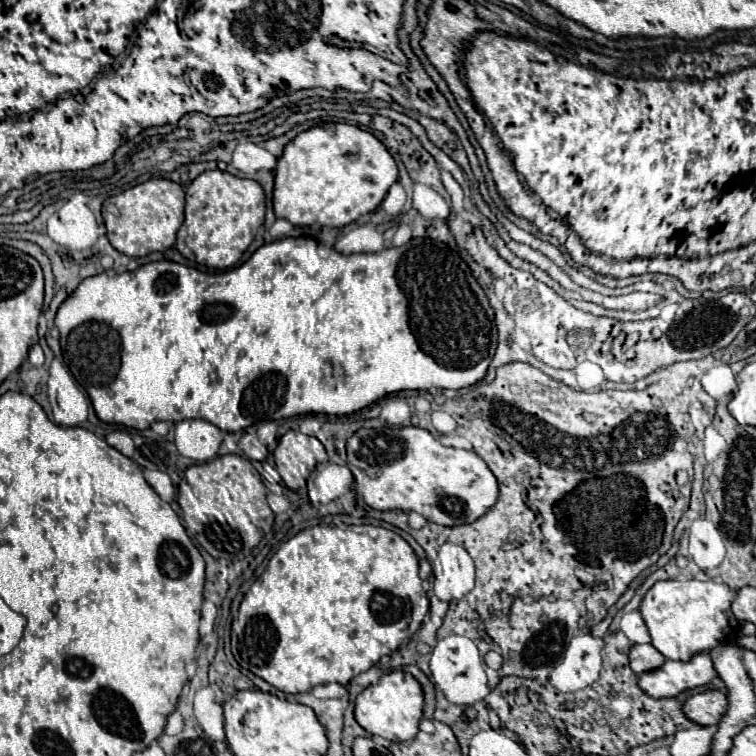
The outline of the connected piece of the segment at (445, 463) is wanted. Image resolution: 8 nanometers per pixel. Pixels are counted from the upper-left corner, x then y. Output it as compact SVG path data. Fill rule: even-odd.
M405 426L405 428L399 428L399 430L391 430L391 428L361 428L357 430L349 440L347 440L347 466L349 470L353 472L355 476L355 490L359 496L363 496L365 504L369 504L373 510L403 510L403 512L419 512L423 514L429 522L435 522L435 524L441 524L441 526L459 526L459 524L469 524L469 522L475 522L477 518L481 518L495 502L497 502L497 480L493 476L493 472L487 468L487 464L471 450L457 450L457 448L449 448L449 446L443 446L433 434L429 434L427 430L423 428L417 428L417 426Z

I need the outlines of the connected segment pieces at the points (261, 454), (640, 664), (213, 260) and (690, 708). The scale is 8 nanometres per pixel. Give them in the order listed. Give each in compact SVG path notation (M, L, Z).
M245 432L241 436L241 440L239 440L239 448L241 448L241 452L251 461L263 462L267 458L267 448L257 440L255 434Z
M637 644L629 652L629 662L631 662L631 670L635 674L641 674L647 670L659 668L665 662L665 658L651 644Z
M207 170L185 190L185 220L177 232L177 250L205 268L225 270L233 266L253 242L265 222L265 192L255 180L237 178L229 172Z
M707 690L695 696L689 696L683 706L683 714L699 726L717 726L723 714L727 712L727 698L717 690Z

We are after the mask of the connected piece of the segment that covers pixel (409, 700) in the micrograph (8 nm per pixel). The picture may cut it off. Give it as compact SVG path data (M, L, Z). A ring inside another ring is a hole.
M401 670L383 674L377 684L367 686L355 702L355 720L371 736L381 736L391 742L413 740L419 732L419 720L423 714L423 690L419 682Z

